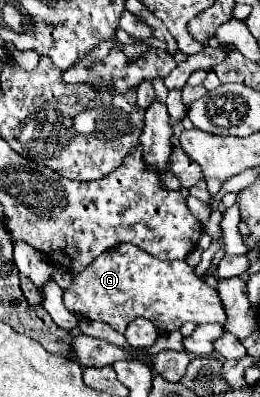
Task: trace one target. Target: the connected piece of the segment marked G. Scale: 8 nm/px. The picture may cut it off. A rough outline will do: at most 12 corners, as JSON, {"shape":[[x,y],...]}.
{"shape":[[118,244],[72,278],[64,306],[124,334],[222,324],[182,260]]}

